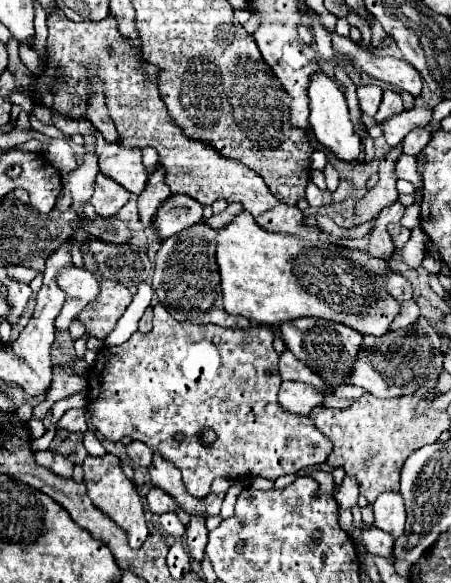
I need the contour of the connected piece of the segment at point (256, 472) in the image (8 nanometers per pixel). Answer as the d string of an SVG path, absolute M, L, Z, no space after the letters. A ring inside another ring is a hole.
M157 304L153 308L155 316L153 316L153 330L149 334L133 334L125 344L115 346L115 348L103 348L95 366L89 372L89 386L91 386L91 400L89 400L89 416L93 426L101 432L103 438L119 442L123 436L131 436L133 440L139 440L143 444L147 444L153 450L159 450L163 454L165 460L169 460L171 464L175 464L181 474L183 474L183 484L187 488L187 492L195 498L205 498L211 492L211 482L219 476L223 478L267 478L271 482L275 482L279 476L285 474L297 474L299 470L307 468L307 466L315 466L315 464L323 464L327 460L327 456L331 454L331 440L327 440L327 436L323 436L313 420L309 416L299 416L299 414L291 414L283 408L279 408L279 400L277 400L277 392L279 392L279 384L283 382L279 376L279 354L273 350L273 332L267 326L249 326L245 330L231 330L231 328L221 328L215 324L205 324L205 326L195 326L191 322L177 322L171 318L171 314L163 308L163 304ZM209 428L215 432L215 442L205 446L201 444L201 432ZM181 434L181 440L175 440L173 436Z

